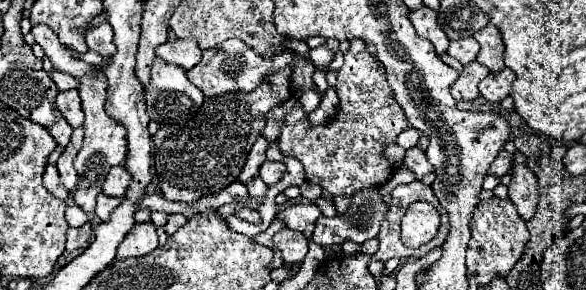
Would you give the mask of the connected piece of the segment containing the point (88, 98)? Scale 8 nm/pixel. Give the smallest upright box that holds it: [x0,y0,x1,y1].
[73,66,127,212]

